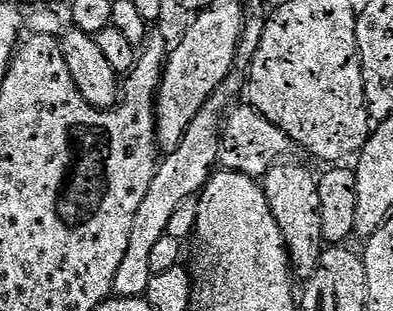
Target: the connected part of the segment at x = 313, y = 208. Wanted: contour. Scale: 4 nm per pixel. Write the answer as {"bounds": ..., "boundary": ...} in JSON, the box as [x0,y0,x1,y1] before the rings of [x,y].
{"bounds":[261,163,325,278],"boundary":[[[291,163],[275,164],[261,177],[261,183],[269,206],[273,210],[273,218],[277,218],[277,226],[281,226],[281,234],[287,243],[287,253],[291,255],[298,275],[300,272],[303,278],[309,278],[315,272],[315,265],[325,247],[321,230],[319,181],[316,173],[311,173],[309,169],[302,168],[299,164]]]}

